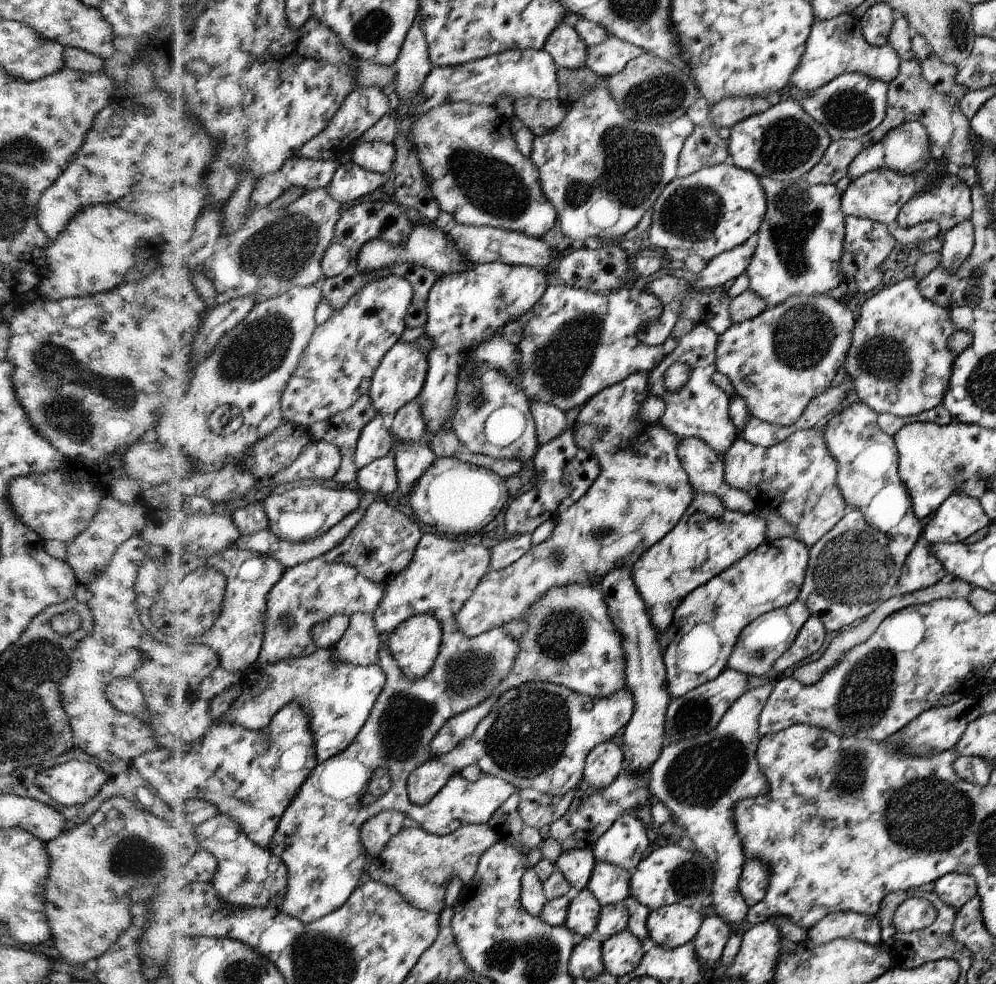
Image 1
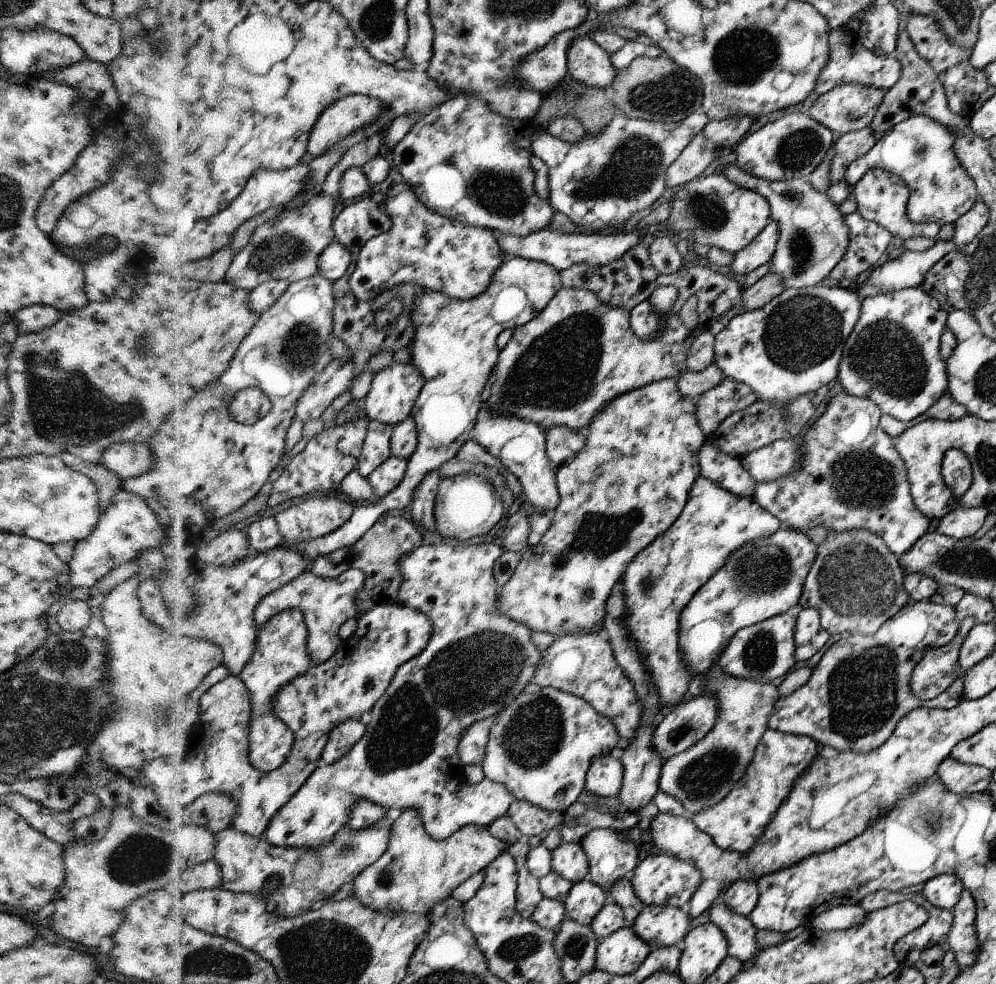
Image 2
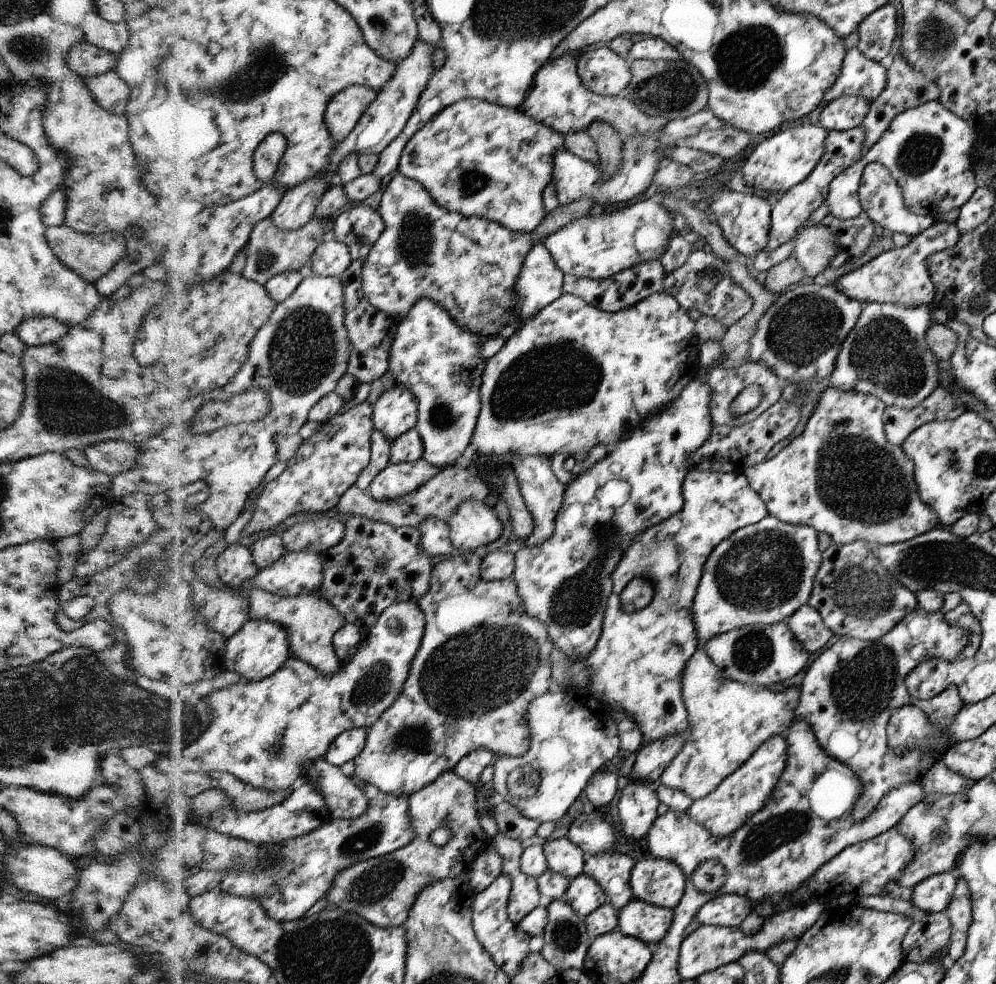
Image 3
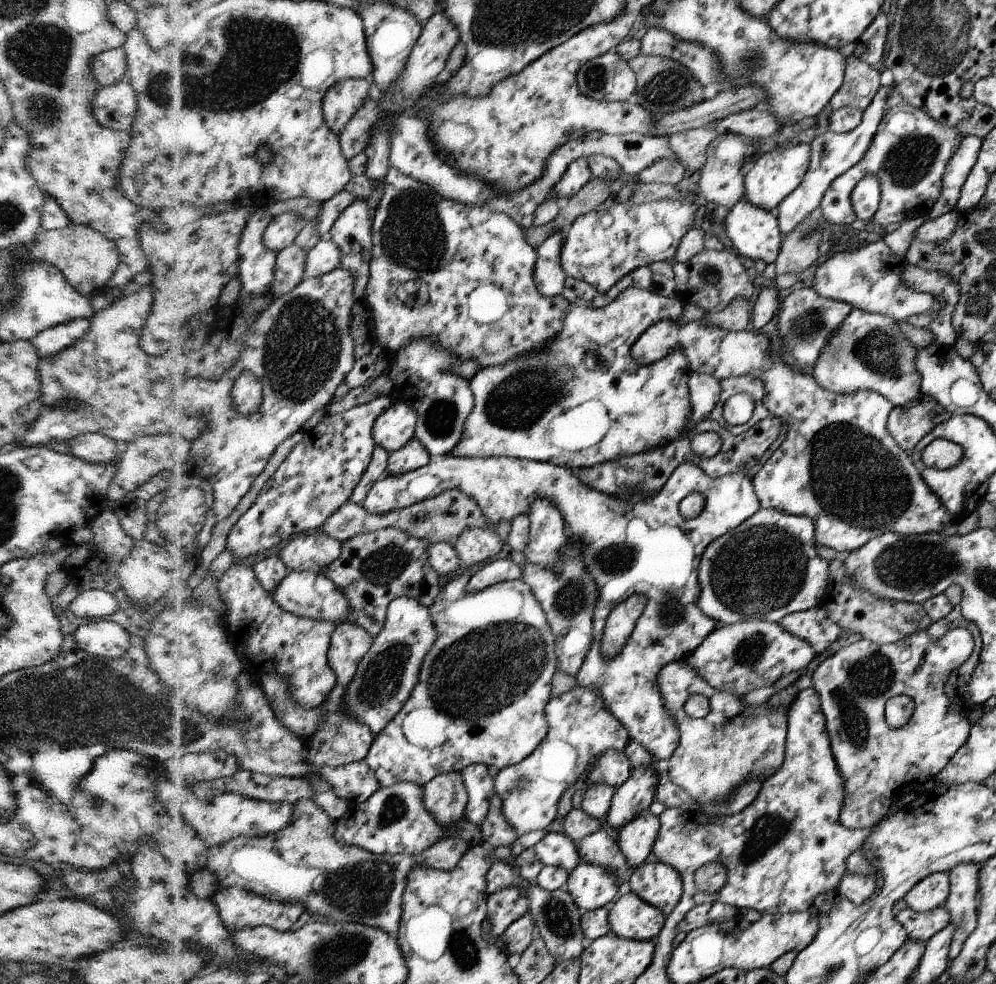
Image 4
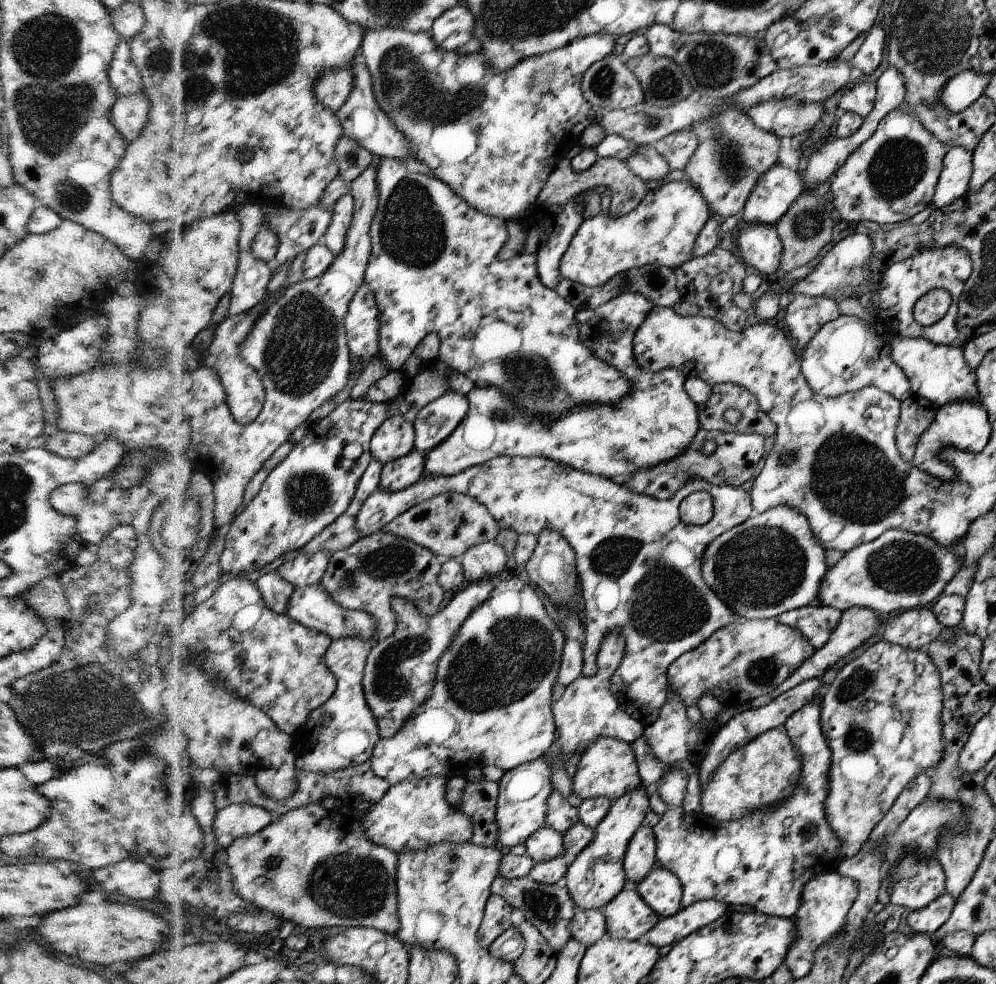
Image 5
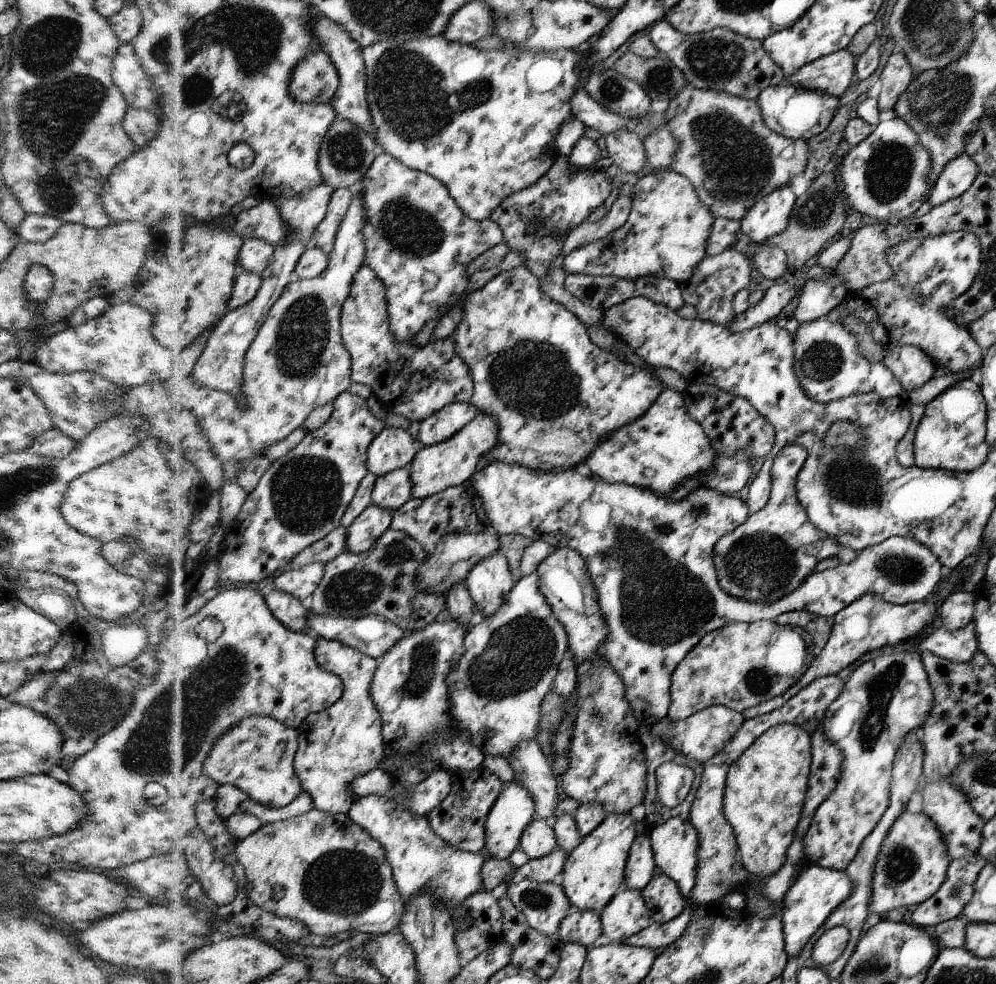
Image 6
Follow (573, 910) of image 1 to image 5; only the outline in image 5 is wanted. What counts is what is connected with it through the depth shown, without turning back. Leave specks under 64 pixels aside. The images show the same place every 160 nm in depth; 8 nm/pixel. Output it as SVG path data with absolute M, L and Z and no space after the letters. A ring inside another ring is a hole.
M643 784L638 789L624 794L618 801L611 804L610 812L594 829L591 841L569 860L566 874L563 876L563 885L575 901L576 908L601 909L614 897L618 896L624 888L624 852L634 833L641 827L644 816L650 810L650 799Z

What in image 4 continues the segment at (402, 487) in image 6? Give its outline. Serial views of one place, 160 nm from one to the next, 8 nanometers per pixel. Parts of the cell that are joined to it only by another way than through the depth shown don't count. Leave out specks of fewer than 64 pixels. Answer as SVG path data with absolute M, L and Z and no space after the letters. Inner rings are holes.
M416 437L402 450L391 455L389 460L388 475L403 477L405 474L422 469L430 462L430 452Z

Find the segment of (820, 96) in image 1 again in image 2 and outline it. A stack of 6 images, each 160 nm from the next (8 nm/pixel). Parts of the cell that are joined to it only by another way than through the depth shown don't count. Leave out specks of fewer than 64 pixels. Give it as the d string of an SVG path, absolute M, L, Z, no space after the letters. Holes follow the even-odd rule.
M845 84L821 94L812 104L808 113L813 119L828 127L836 136L857 131L870 125L875 118L876 109L886 96L883 90L861 84Z

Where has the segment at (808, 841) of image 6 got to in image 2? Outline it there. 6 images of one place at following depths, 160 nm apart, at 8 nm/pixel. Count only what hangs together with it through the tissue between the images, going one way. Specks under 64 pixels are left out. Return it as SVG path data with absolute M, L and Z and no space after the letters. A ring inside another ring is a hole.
M926 599L906 604L876 634L854 633L841 638L824 652L804 686L788 697L780 696L771 714L769 728L780 733L809 736L820 747L832 746L839 753L869 753L892 736L896 725L911 710L918 707L954 709L966 698L963 674L929 701L916 698L910 682L911 674L927 650L948 644L959 627L955 607Z

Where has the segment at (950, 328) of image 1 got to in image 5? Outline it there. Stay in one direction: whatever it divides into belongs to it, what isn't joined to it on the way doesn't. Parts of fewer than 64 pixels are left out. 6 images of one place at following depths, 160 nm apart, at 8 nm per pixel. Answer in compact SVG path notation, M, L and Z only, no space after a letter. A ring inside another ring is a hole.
M840 315L836 320L827 322L819 332L811 338L810 344L803 348L801 355L802 371L807 383L816 394L825 397L840 397L844 393L858 392L869 386L879 387L880 390L894 395L900 402L906 401L912 395L911 381L903 369L891 357L891 346L886 345L880 333L864 319Z

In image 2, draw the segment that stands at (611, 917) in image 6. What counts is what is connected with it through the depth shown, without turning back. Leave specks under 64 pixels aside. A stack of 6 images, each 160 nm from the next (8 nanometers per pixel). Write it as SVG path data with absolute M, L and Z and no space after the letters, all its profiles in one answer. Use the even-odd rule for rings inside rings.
M647 905L637 916L632 928L652 947L669 947L684 938L690 926L685 908L670 905Z

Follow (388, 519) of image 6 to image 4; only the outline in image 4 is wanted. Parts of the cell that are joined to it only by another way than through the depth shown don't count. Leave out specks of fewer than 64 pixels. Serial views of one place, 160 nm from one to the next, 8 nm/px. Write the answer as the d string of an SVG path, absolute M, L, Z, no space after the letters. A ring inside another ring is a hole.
M452 456L430 457L430 462L422 469L405 474L403 477L387 475L380 479L363 504L368 512L375 515L407 509L420 501L434 498L445 490L458 489L473 498L485 514L488 524L497 525L500 521L512 522L518 516L531 510L533 501L551 501L566 520L566 531L572 543L580 543L581 553L586 555L584 566L591 573L599 587L599 600L594 612L594 640L590 652L577 674L577 684L596 689L603 698L608 710L629 730L632 741L638 741L653 758L664 764L675 752L679 744L679 727L666 708L658 676L667 665L682 661L702 644L711 632L718 628L716 619L706 616L697 605L700 589L698 585L698 565L706 547L719 536L729 533L742 522L754 516L761 508L755 493L754 482L742 473L732 473L713 479L701 466L684 461L679 464L661 491L649 499L633 501L622 496L606 494L594 487L585 485L571 467L544 461L527 461L514 457L460 458ZM700 492L705 496L704 510L693 519L681 515L680 504L686 495ZM632 595L644 595L646 604L637 618L634 630L628 637L620 654L608 661L602 654L603 630L607 618L616 605L620 605Z

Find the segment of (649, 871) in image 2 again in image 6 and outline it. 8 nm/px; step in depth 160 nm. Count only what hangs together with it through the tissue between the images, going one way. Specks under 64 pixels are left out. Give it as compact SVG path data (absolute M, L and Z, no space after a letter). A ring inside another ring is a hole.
M664 874L655 876L642 894L648 910L651 911L651 917L656 923L674 920L689 905L678 883Z

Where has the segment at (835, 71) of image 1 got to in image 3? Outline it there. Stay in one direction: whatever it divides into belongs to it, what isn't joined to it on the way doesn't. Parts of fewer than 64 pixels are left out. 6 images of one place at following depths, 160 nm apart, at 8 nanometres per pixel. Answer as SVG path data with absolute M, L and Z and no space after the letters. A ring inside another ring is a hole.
M854 47L847 49L841 76L826 94L826 100L829 103L840 97L857 96L874 101L883 92L886 84L887 70Z

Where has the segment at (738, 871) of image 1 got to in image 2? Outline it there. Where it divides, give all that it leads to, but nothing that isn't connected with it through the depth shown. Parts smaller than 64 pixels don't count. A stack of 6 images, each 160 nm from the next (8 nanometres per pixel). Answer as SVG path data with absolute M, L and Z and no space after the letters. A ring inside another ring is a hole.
M714 661L707 670L705 681L701 683L703 694L713 695L717 706L717 717L713 727L690 749L677 754L663 762L662 774L659 778L659 790L675 796L687 810L690 816L699 813L709 806L717 805L734 788L735 784L747 772L747 766L755 758L756 750L762 741L763 734L769 728L769 720L780 696L775 682L764 680L741 679L724 672L718 662ZM722 894L715 900L705 918L719 926L726 935L730 956L742 962L748 962L752 958L756 960L762 950L756 943L757 928L750 918L737 915L726 908Z

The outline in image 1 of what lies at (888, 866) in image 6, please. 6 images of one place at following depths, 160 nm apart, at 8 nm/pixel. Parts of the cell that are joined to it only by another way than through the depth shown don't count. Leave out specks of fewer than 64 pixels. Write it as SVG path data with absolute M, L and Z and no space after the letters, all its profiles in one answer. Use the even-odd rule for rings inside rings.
M948 873L934 881L934 892L945 903L955 909L962 909L972 897L978 894L978 886L972 875Z

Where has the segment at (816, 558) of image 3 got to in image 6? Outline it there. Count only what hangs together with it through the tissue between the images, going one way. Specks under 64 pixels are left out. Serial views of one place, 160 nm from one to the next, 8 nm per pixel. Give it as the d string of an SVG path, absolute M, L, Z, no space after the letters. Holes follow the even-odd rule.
M786 446L774 460L774 469L772 469L774 484L771 486L770 500L762 510L751 513L740 526L716 541L713 561L717 574L720 574L720 586L733 597L769 605L800 588L806 578L814 572L820 560L832 556L843 560L858 556L856 552L841 545L835 538L829 537L823 530L812 524L807 510L804 510L803 505L796 498L795 484L806 460L807 450L803 446Z

